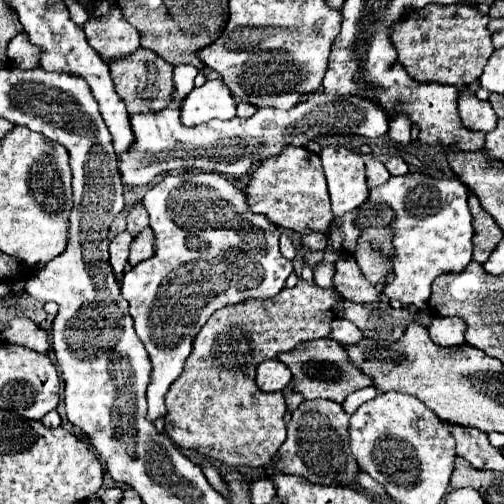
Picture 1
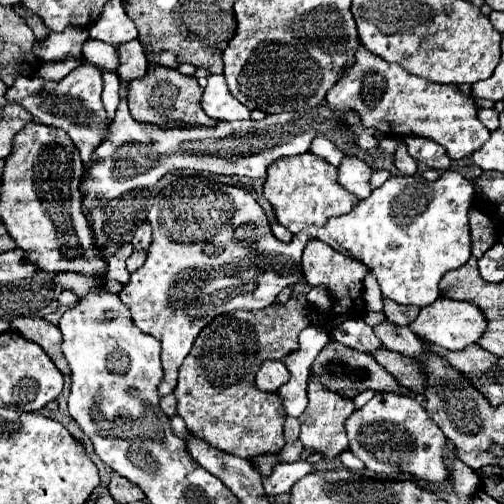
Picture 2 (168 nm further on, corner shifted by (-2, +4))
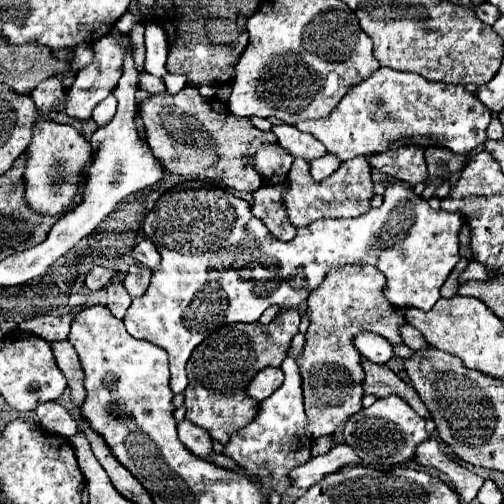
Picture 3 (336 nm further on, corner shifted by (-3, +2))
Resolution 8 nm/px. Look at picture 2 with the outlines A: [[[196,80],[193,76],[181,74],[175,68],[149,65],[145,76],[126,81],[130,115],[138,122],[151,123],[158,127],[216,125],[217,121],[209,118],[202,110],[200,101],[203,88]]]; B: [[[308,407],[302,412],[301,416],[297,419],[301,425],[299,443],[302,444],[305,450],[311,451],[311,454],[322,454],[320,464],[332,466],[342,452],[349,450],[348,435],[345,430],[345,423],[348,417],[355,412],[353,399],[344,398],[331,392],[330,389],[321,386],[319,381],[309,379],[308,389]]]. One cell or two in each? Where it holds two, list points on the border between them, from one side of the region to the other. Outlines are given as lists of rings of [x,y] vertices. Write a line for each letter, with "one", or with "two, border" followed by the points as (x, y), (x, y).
A: one
B: one

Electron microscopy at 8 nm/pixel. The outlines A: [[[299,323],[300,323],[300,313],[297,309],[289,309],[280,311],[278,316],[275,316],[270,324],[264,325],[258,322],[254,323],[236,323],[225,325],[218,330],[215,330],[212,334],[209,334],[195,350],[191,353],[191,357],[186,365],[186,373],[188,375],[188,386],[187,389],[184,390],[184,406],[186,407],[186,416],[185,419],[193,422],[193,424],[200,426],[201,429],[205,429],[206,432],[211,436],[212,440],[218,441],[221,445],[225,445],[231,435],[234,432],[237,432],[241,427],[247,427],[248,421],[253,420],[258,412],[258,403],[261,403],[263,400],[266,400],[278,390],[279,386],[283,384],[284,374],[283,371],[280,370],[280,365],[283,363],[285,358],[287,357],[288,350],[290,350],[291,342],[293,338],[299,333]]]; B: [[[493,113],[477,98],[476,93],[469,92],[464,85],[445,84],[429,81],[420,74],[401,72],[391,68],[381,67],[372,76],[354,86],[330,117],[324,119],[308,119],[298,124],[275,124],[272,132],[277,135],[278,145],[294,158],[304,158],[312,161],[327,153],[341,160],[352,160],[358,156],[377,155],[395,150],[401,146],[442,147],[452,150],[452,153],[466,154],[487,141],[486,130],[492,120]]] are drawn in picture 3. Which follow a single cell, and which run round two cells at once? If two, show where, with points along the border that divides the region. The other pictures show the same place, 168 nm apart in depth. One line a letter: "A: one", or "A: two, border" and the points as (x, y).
A: two, border (279, 367), (266, 365), (246, 385), (246, 392), (258, 402)
B: two, border (294, 124), (301, 131), (310, 133), (328, 152)

